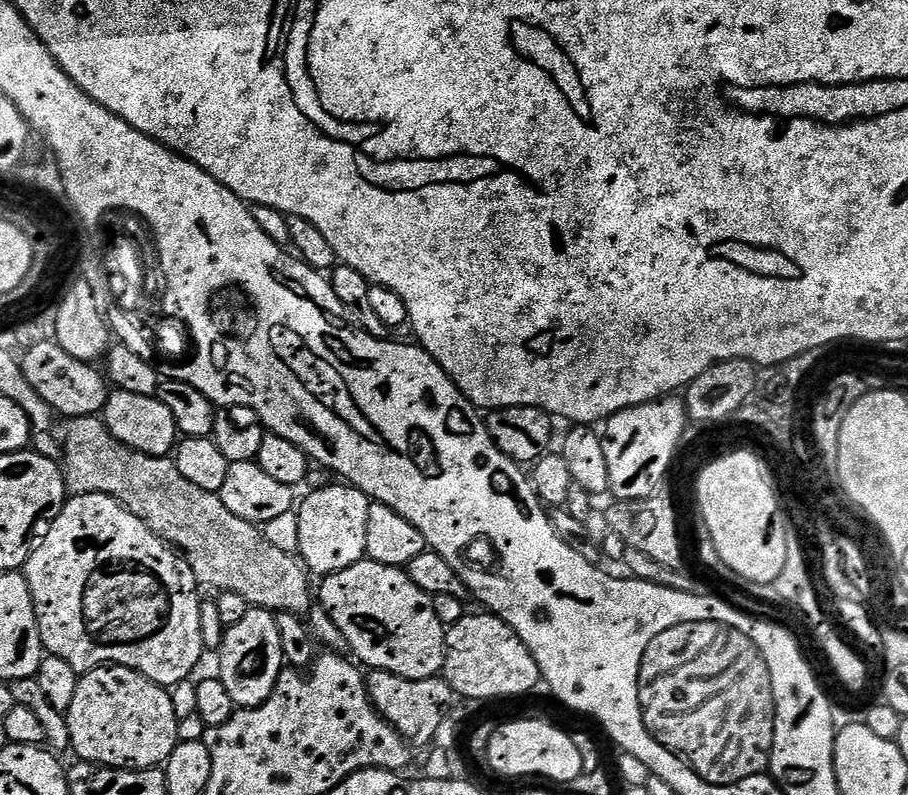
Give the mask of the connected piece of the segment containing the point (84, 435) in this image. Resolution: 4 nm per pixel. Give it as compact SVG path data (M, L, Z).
M74 416L65 424L68 425L62 428L62 467L64 481L72 496L97 492L114 498L165 544L179 550L188 561L190 570L194 570L197 585L205 589L216 588L220 592L242 594L249 606L264 608L273 614L289 612L303 617L304 612L311 610L312 604L314 608L314 584L308 581L310 573L303 563L266 542L263 531L257 525L238 518L238 514L230 514L217 493L194 486L194 482L178 470L175 459L151 456L118 442L100 416Z

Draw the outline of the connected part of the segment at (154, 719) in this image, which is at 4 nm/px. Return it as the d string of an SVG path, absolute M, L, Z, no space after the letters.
M101 666L83 673L78 690L74 690L74 702L70 702L66 715L72 739L71 751L91 764L105 764L111 768L159 768L168 763L178 743L178 721L171 691L147 680L132 668Z

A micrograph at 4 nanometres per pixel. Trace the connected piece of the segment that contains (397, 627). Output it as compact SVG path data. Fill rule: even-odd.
M365 558L346 570L323 577L319 583L319 607L321 604L328 611L333 626L344 635L345 642L352 647L351 655L361 665L369 664L369 669L393 672L411 680L441 675L444 666L446 625L438 622L438 614L434 614L432 597L418 590L414 582L410 582L404 568L391 568Z

